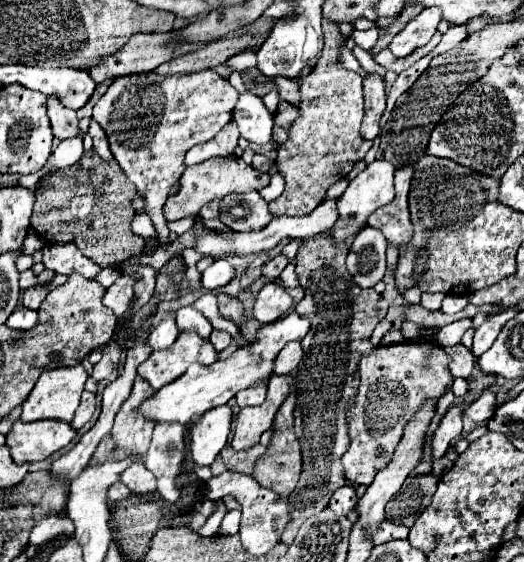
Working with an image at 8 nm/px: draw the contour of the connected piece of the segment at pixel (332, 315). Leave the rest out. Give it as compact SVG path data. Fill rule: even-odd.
M320 236L301 240L295 256L297 278L305 290L305 298L295 310L311 320L311 330L301 342L305 354L295 380L295 434L303 448L303 472L297 488L289 494L291 522L281 538L287 546L293 544L301 524L311 514L319 514L329 504L333 492L347 484L341 464L343 454L349 450L347 408L357 396L359 376L355 374L359 360L373 350L371 334L379 322L375 310L379 294L373 288L355 288L355 282L345 268L347 254L349 248L345 242L333 246L329 236Z

